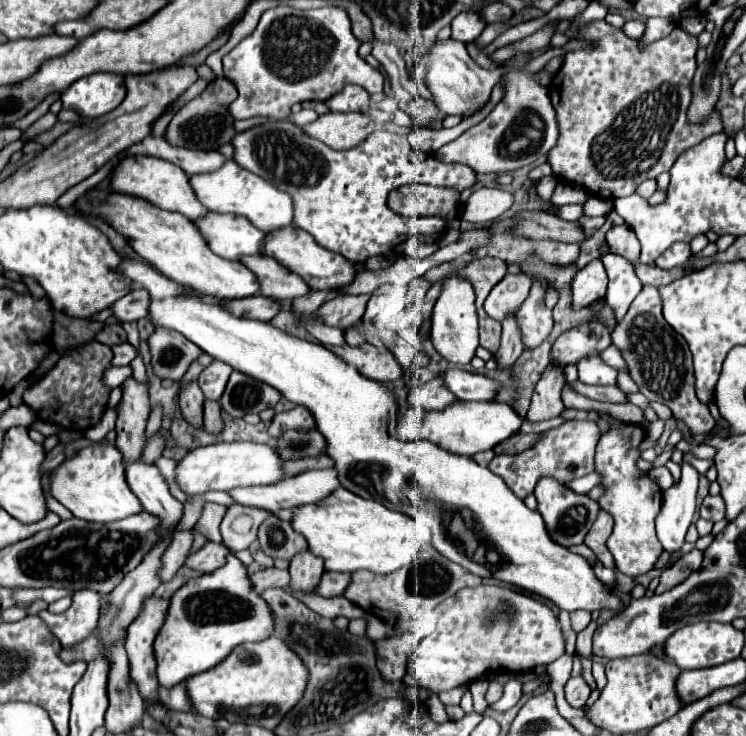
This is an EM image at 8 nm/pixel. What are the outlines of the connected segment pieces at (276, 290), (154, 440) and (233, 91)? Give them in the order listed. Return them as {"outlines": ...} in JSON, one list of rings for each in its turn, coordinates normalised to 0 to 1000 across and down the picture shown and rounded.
{"outlines":[[[[324,349],[324,360],[340,368],[349,387],[349,401],[367,406],[394,406],[416,398],[416,390],[402,374],[391,371],[365,349]]],[[[206,588],[201,596],[198,596],[198,602],[196,602],[196,607],[193,607],[193,615],[190,615],[190,626],[201,626],[201,629],[209,629],[209,624],[217,618],[217,613],[220,613],[220,605],[223,605],[223,596],[220,596],[220,591],[217,588]]],[[[298,105],[298,107],[287,107],[273,124],[271,129],[265,129],[263,135],[252,137],[225,167],[223,175],[223,192],[228,197],[239,197],[239,200],[252,200],[252,202],[271,202],[271,205],[287,205],[300,194],[308,194],[308,189],[316,183],[314,178],[314,162],[306,154],[306,143],[319,132],[319,121],[316,115]]]]}

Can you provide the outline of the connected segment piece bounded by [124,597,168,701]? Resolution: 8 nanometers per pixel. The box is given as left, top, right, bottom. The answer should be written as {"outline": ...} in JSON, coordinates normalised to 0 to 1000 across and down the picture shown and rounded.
{"outline":[[[201,811],[193,822],[193,830],[172,852],[172,865],[166,874],[174,898],[174,920],[180,923],[180,931],[185,933],[193,952],[201,952],[201,947],[206,947],[206,936],[212,936],[204,874],[220,849],[223,827],[225,814]]]}

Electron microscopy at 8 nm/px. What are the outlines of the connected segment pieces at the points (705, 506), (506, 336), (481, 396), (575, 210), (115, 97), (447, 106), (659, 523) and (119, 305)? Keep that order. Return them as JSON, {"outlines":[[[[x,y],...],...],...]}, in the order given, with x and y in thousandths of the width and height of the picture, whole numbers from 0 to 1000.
{"outlines":[[[[949,673],[938,689],[938,702],[960,711],[960,708],[971,705],[971,694],[973,694],[973,686],[971,686],[968,675],[965,673],[960,673],[960,675]]],[[[684,431],[673,439],[673,466],[668,480],[662,480],[662,490],[668,501],[681,501],[692,493],[692,488],[700,480],[700,463],[697,463],[697,450],[692,442],[692,433]]],[[[603,499],[590,507],[598,529],[617,545],[660,545],[668,531],[668,518],[617,499]]],[[[759,279],[759,281],[751,281],[748,292],[761,300],[775,300],[783,292],[783,281],[780,279]]],[[[123,99],[99,110],[83,126],[83,143],[102,151],[113,162],[126,162],[155,148],[169,132],[169,115],[164,102]]],[[[609,53],[587,56],[579,61],[571,75],[566,77],[571,88],[571,115],[582,132],[584,145],[595,156],[614,156],[617,162],[638,156],[654,137],[660,118],[670,110],[673,101],[678,96],[674,92],[654,95],[646,94],[625,69],[625,61]]],[[[917,629],[912,656],[890,667],[890,681],[885,700],[879,702],[879,721],[887,743],[895,751],[912,749],[922,716],[928,713],[933,697],[933,664],[936,664],[936,640]]],[[[177,393],[172,401],[158,406],[150,414],[150,423],[158,436],[185,436],[198,431],[198,417],[201,417],[201,401],[196,393]]]]}

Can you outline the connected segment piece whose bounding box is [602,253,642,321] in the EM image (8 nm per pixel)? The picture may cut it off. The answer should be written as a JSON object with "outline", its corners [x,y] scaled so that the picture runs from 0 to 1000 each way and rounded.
{"outline":[[[820,344],[810,346],[807,352],[810,352],[810,365],[815,371],[815,379],[818,379],[812,412],[820,417],[826,436],[831,436],[839,428],[850,404],[861,395],[861,386],[857,379],[853,379],[850,365],[839,352],[826,349]]]}

